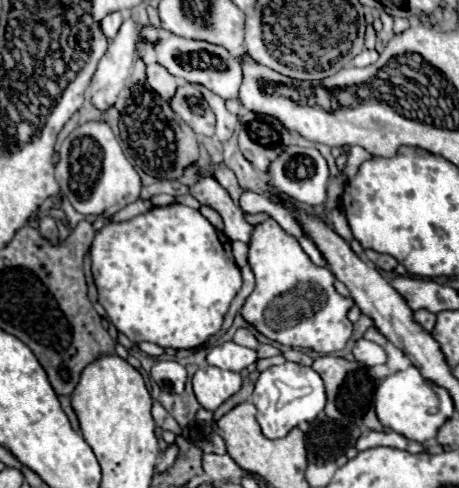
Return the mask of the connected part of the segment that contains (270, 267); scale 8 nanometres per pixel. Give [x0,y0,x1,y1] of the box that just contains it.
[240,218,354,354]

